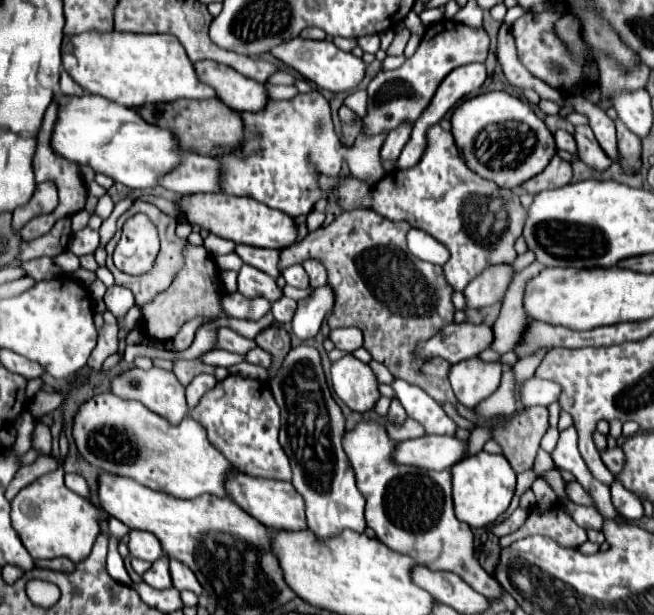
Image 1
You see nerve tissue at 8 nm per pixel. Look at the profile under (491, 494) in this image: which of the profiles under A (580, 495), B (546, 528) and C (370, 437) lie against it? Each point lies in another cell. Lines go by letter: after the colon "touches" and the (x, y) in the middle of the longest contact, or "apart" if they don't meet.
A: apart
B: apart
C: touches (453, 504)

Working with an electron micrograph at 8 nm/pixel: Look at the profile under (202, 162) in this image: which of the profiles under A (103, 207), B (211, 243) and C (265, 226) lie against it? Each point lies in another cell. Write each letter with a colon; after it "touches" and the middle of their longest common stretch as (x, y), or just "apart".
A: apart
B: apart
C: touches (200, 192)

